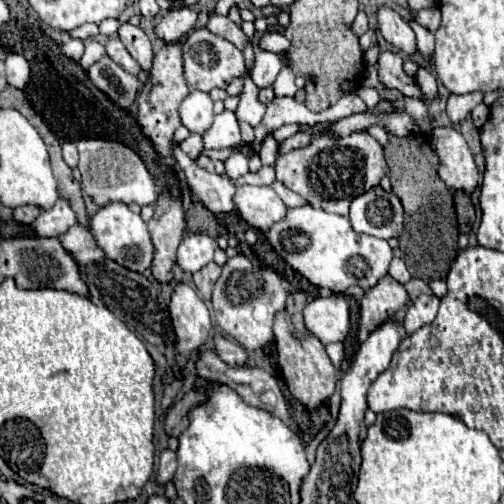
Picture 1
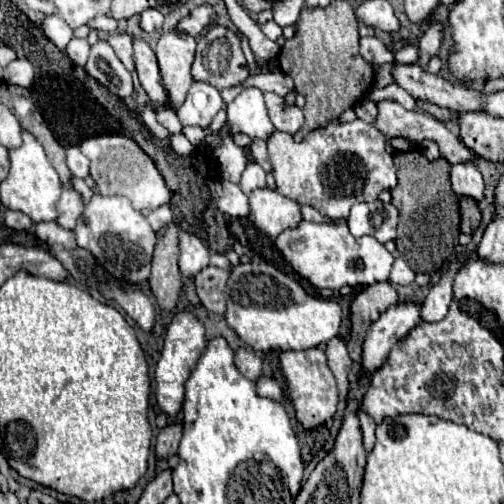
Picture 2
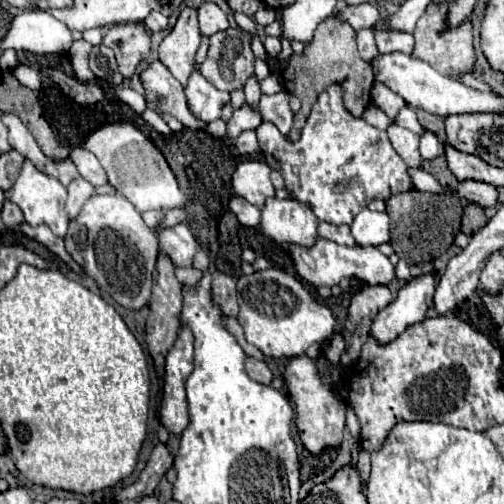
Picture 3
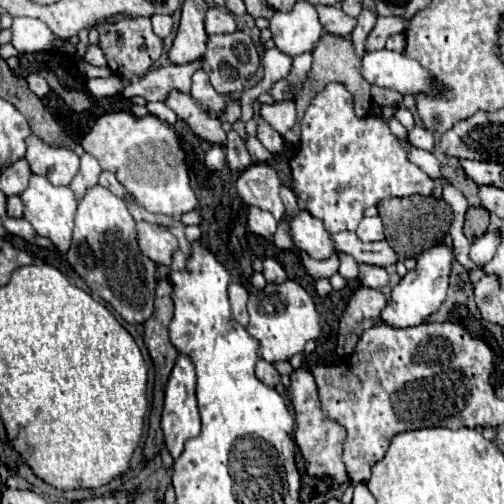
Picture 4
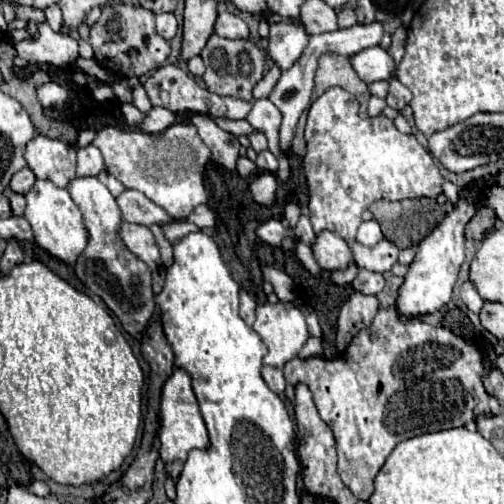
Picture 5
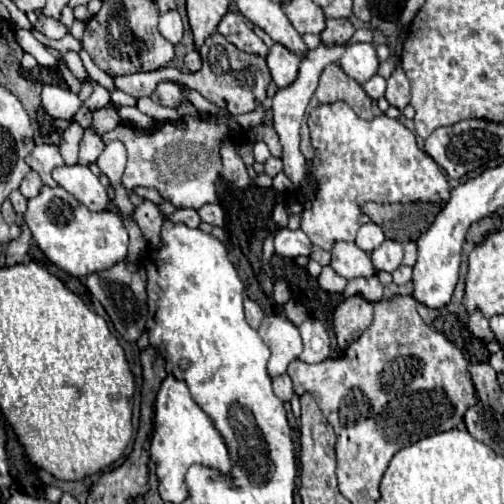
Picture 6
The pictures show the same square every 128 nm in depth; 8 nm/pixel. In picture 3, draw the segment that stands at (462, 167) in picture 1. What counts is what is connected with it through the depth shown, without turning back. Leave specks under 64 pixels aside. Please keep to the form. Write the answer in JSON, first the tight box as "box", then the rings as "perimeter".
{"box":[458,180,500,208],"perimeter":[[[474,180],[460,182],[458,194],[460,194],[460,198],[474,202],[482,208],[490,208],[490,206],[496,206],[500,202],[500,194],[498,194],[496,186],[486,184],[486,182],[474,182]]]}

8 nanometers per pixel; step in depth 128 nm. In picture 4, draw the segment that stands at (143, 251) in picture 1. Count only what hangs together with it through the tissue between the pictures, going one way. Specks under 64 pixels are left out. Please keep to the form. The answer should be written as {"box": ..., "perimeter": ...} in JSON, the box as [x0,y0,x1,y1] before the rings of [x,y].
{"box":[66,184,156,324],"perimeter":[[[96,184],[88,188],[78,202],[76,228],[66,258],[90,290],[106,300],[128,324],[144,324],[152,316],[156,264],[138,250],[134,218],[124,200],[114,196],[108,188]]]}

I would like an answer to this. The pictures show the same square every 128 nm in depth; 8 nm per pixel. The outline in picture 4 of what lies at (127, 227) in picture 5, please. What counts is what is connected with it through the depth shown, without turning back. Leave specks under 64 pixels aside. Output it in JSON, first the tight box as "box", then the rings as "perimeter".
{"box":[136,222,178,266],"perimeter":[[[136,222],[136,234],[138,234],[138,248],[156,264],[170,266],[172,252],[178,248],[176,238],[162,226],[150,224],[150,222]]]}

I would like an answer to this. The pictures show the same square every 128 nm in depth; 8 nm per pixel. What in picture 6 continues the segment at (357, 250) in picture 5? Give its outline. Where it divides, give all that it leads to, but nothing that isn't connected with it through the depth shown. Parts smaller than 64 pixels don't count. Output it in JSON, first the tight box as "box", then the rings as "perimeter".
{"box":[370,240,404,272],"perimeter":[[[384,240],[384,244],[370,254],[370,258],[372,258],[372,264],[376,270],[394,272],[402,264],[404,248],[396,240]]]}

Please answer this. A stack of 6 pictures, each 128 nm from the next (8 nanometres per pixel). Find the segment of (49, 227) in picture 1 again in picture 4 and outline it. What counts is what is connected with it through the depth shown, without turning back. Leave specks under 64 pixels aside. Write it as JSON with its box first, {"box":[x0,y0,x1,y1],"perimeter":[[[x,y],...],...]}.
{"box":[70,152,102,198],"perimeter":[[[84,152],[80,156],[80,170],[78,170],[78,174],[74,176],[74,180],[70,184],[70,188],[76,194],[76,198],[82,198],[84,192],[86,192],[86,188],[98,184],[100,172],[102,172],[102,168],[100,168],[98,160],[94,156],[88,156],[88,152]]]}

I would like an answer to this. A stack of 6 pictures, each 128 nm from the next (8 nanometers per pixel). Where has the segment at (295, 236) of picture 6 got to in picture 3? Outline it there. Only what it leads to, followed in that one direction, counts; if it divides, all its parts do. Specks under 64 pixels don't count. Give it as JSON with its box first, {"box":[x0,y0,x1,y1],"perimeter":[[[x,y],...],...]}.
{"box":[230,198,260,228],"perimeter":[[[232,198],[230,200],[230,210],[236,214],[236,218],[240,220],[242,226],[248,228],[258,228],[260,226],[260,208],[248,204],[244,198]]]}

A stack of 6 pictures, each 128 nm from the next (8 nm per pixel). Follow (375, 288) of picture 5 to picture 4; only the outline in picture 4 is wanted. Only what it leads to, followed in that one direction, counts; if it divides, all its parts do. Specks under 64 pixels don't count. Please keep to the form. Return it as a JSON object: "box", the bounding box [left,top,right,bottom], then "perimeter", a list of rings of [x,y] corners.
{"box":[358,264,388,288],"perimeter":[[[360,264],[360,276],[358,278],[360,278],[362,286],[366,286],[366,288],[382,288],[388,284],[388,274],[380,266]]]}

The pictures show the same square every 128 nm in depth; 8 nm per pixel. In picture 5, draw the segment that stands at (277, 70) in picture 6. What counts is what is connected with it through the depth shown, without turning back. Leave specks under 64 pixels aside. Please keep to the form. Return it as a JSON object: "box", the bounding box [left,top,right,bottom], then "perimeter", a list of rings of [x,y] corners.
{"box":[268,22,308,72],"perimeter":[[[276,22],[270,26],[268,36],[268,56],[272,62],[284,72],[284,68],[290,68],[302,54],[302,50],[308,44],[308,34],[302,24],[288,24],[288,22]]]}

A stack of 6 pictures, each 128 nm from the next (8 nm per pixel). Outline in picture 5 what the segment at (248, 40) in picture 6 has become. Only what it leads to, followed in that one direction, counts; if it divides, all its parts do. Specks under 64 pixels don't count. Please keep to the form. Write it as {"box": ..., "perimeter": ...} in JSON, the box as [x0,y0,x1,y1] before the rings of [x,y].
{"box":[214,10,250,40],"perimeter":[[[222,10],[222,12],[218,14],[214,32],[216,32],[218,36],[230,38],[230,40],[248,40],[248,38],[250,38],[250,30],[248,30],[246,22],[244,22],[242,18],[238,18],[236,14],[226,12],[226,10]]]}

